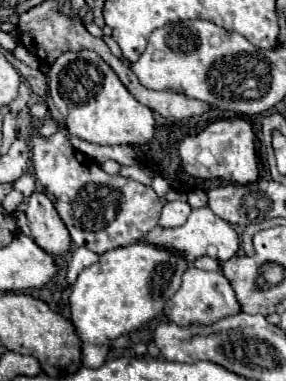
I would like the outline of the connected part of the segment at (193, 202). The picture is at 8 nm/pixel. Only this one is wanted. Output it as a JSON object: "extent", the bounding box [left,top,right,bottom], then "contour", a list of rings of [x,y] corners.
{"extent":[187,190,208,209],"contour":[[[195,190],[187,194],[187,202],[190,203],[190,207],[192,207],[192,209],[198,209],[198,207],[207,206],[208,197],[206,192]]]}

